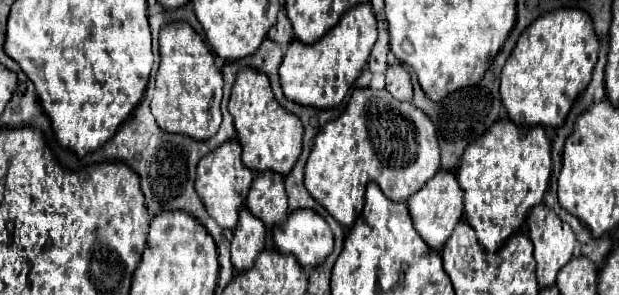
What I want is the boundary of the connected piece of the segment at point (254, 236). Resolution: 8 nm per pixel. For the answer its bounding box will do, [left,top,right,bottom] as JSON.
[232,207,266,271]

